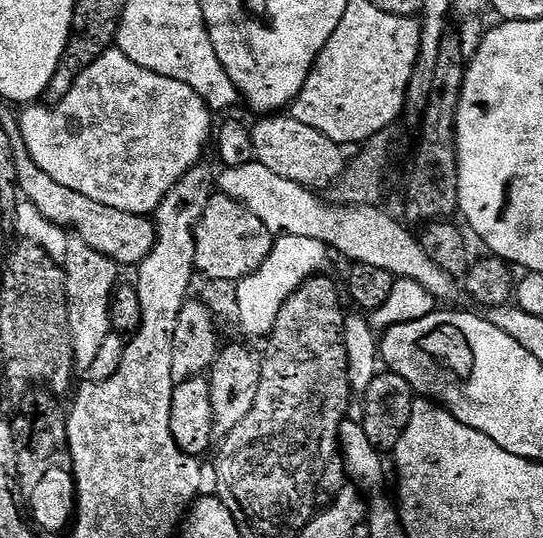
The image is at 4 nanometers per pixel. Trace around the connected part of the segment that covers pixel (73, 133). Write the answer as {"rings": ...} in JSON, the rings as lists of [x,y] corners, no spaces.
{"rings":[[[116,48],[103,52],[103,56],[99,56],[99,60],[95,60],[95,64],[88,66],[79,76],[79,80],[75,80],[71,92],[67,92],[67,96],[63,96],[63,100],[59,104],[54,106],[29,104],[22,110],[25,111],[19,114],[19,136],[25,145],[25,153],[31,160],[35,160],[35,164],[39,168],[43,168],[43,172],[47,172],[47,176],[51,176],[51,180],[55,180],[55,184],[63,184],[63,188],[71,188],[74,192],[80,192],[83,196],[87,196],[87,200],[95,200],[95,204],[105,204],[107,208],[117,208],[119,212],[131,212],[146,216],[156,212],[163,196],[167,196],[167,192],[171,192],[171,188],[175,188],[177,181],[192,166],[198,165],[204,159],[201,157],[205,154],[205,145],[208,142],[210,145],[211,135],[215,130],[214,115],[206,102],[199,96],[199,92],[195,92],[195,88],[187,88],[187,84],[183,84],[181,80],[171,80],[169,76],[159,76],[155,72],[147,72],[147,68],[139,68],[139,64],[135,64],[135,60],[127,60],[125,53]]]}

